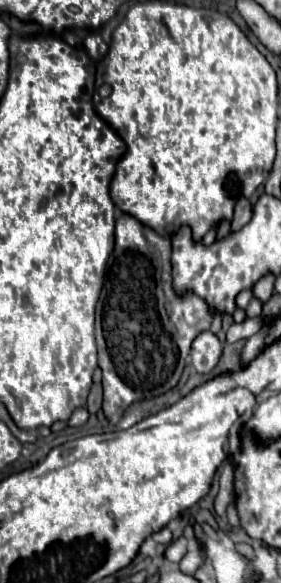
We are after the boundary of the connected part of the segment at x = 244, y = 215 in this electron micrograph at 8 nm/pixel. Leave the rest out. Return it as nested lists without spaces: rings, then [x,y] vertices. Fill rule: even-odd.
[[[242,196],[242,198],[236,202],[234,220],[232,220],[232,230],[242,228],[246,222],[250,222],[250,218],[252,218],[252,202]]]

